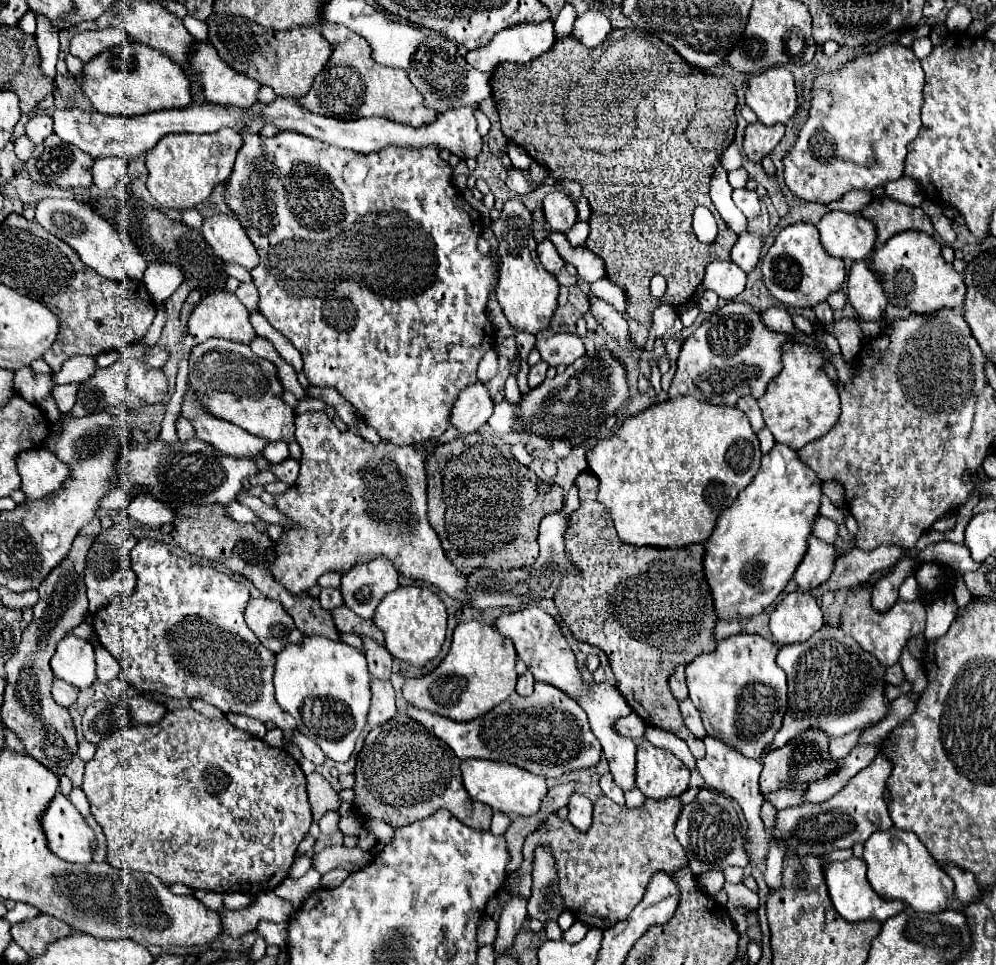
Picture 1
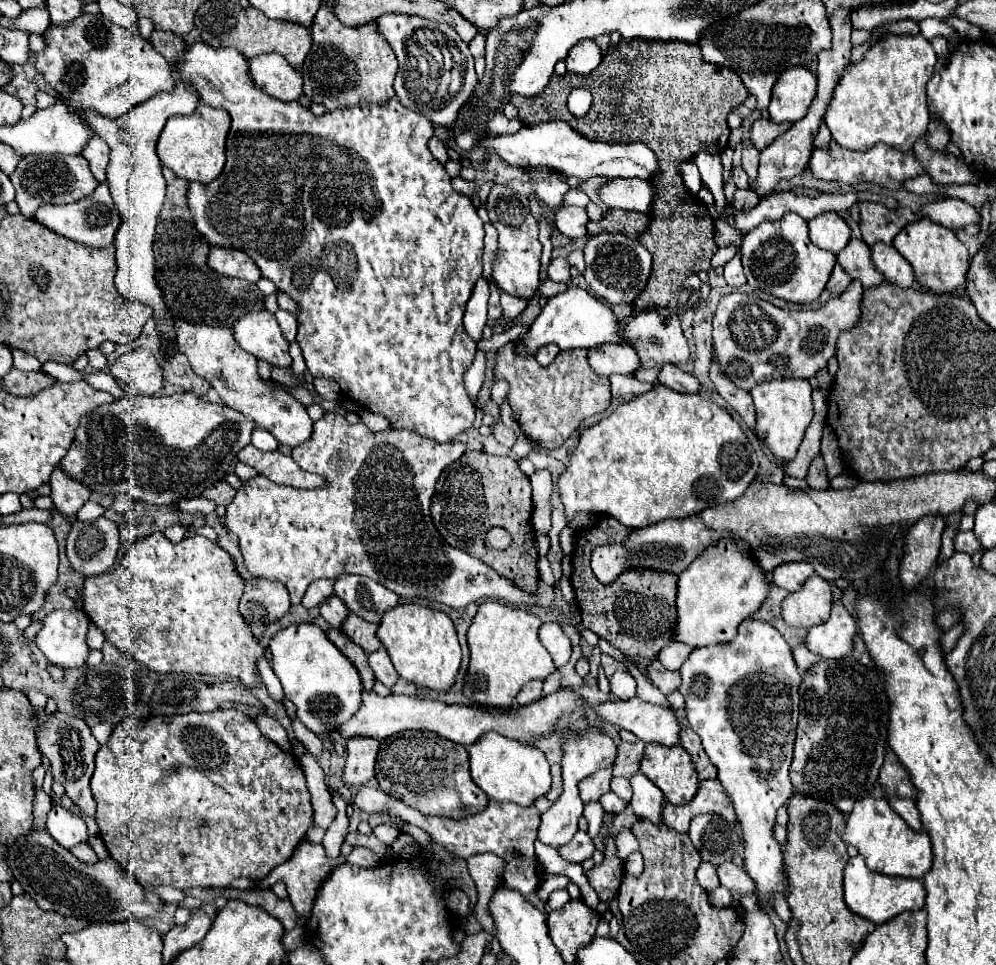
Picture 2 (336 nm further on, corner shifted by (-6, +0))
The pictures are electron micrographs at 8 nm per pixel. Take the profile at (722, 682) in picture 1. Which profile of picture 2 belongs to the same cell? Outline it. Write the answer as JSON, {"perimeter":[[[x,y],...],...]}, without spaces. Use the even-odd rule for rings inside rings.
{"perimeter":[[[748,618],[738,626],[738,636],[732,642],[696,648],[690,658],[680,668],[682,686],[680,692],[686,698],[686,714],[690,728],[702,738],[702,746],[708,758],[718,768],[718,780],[728,790],[734,804],[738,820],[744,828],[744,864],[746,872],[756,884],[758,902],[772,908],[772,894],[786,892],[786,872],[782,848],[772,836],[772,826],[776,822],[776,810],[788,804],[792,794],[792,784],[788,778],[788,768],[792,762],[792,746],[796,738],[798,706],[800,694],[798,686],[802,674],[792,658],[790,646],[782,634],[768,622],[758,622]]]}

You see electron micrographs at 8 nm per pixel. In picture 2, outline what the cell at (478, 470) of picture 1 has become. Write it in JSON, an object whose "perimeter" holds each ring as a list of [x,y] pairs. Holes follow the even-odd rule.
{"perimeter":[[[464,452],[440,474],[430,510],[436,528],[450,546],[484,560],[500,576],[510,578],[520,588],[536,590],[538,550],[534,546],[532,528],[532,486],[526,474],[522,474],[518,460],[512,456]],[[490,524],[500,524],[502,528],[510,530],[512,544],[506,550],[490,550],[484,546],[484,536],[490,530]]]}

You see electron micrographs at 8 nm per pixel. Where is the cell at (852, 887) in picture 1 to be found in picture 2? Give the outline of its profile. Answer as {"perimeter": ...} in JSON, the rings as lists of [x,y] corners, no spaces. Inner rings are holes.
{"perimeter":[[[860,854],[850,858],[844,868],[844,902],[846,902],[846,906],[854,914],[864,916],[866,920],[872,920],[874,924],[884,924],[906,910],[910,910],[910,912],[922,910],[924,898],[926,898],[926,890],[920,880],[884,878],[882,874],[868,870],[868,866],[866,866],[864,858],[860,858]]]}

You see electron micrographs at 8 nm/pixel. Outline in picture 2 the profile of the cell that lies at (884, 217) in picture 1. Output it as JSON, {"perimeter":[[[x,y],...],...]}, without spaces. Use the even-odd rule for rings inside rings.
{"perimeter":[[[876,202],[860,204],[860,230],[868,246],[874,246],[876,242],[892,244],[894,236],[904,226],[916,220],[918,220],[918,214],[914,214],[910,208],[904,208],[904,206],[888,210],[886,206],[876,204]]]}

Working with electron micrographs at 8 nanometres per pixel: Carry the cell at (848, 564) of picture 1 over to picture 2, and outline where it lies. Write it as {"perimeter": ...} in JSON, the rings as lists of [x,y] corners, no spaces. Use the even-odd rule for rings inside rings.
{"perimeter":[[[958,532],[954,538],[954,550],[964,554],[974,554],[976,550],[980,550],[980,542],[972,532]]]}

